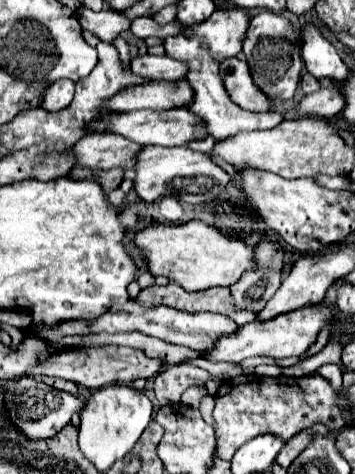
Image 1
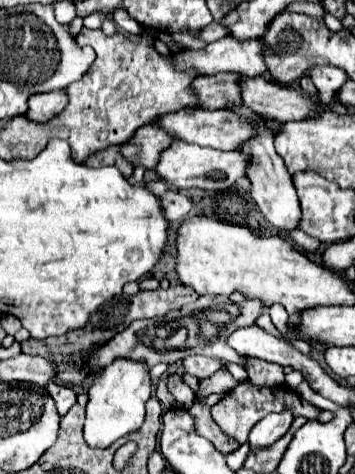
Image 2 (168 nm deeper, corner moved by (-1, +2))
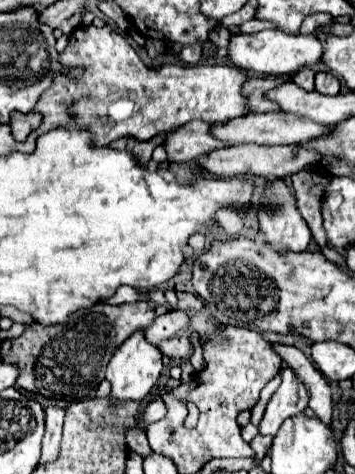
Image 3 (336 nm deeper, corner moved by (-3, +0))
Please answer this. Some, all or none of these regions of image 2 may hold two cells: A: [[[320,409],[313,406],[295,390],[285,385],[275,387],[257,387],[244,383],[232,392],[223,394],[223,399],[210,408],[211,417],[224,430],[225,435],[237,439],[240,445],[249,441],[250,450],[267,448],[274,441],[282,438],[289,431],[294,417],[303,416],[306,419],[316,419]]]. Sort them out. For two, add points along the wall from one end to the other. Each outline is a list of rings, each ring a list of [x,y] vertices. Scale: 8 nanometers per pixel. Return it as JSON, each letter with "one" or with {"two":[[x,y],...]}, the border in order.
{"A":{"two":[[294,416],[287,407],[279,411],[273,411],[265,415],[250,430],[248,439]]}}

